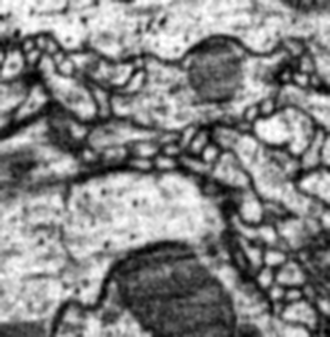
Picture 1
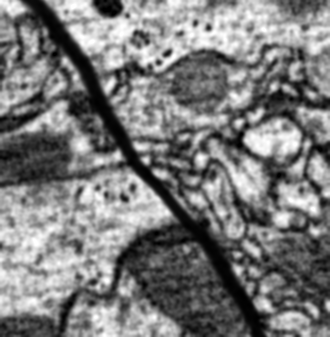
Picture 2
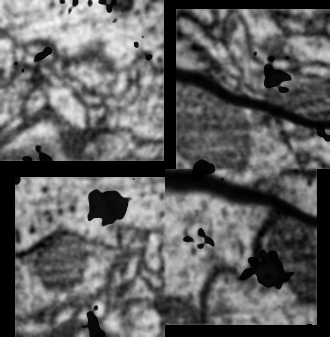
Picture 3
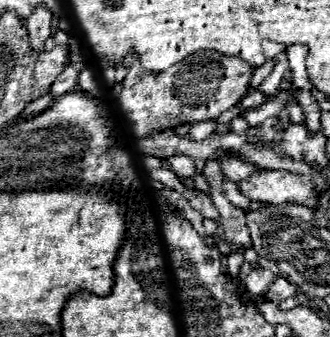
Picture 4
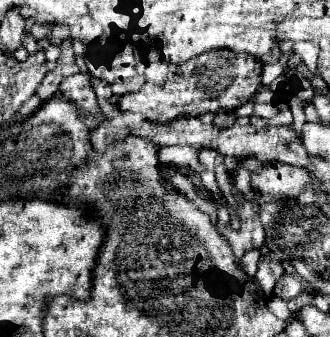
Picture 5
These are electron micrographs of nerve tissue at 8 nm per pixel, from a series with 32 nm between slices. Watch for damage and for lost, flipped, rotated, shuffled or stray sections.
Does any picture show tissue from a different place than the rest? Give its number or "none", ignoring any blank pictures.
none

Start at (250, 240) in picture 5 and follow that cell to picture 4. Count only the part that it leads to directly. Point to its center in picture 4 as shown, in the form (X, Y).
(234, 219)

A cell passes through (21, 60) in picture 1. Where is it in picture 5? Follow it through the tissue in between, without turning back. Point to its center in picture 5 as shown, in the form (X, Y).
(13, 26)

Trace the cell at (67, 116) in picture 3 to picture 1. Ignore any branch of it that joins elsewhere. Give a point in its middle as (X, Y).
(70, 94)

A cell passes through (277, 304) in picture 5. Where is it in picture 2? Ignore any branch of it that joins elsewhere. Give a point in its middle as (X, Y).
(321, 334)

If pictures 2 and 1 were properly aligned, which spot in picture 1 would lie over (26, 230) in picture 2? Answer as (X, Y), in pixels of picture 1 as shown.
(17, 237)

